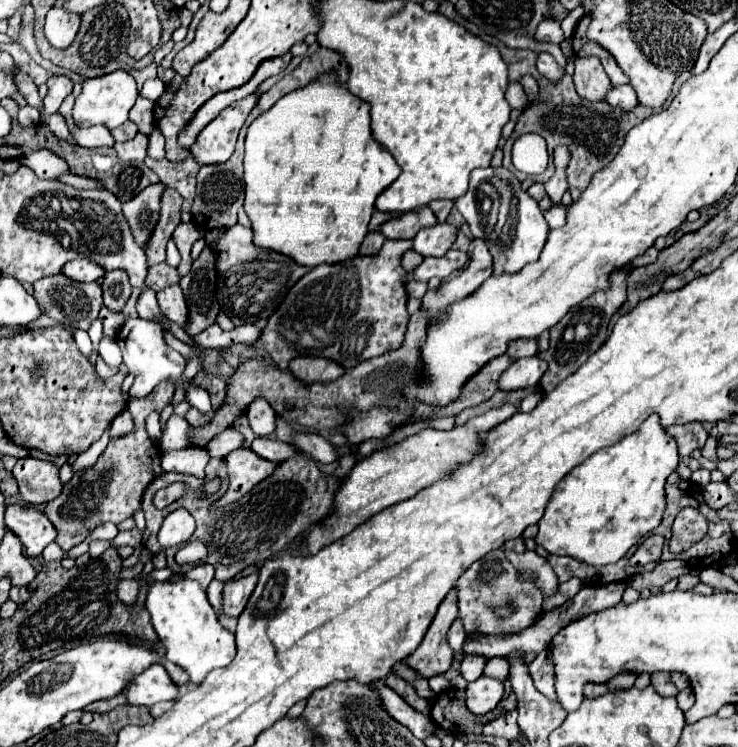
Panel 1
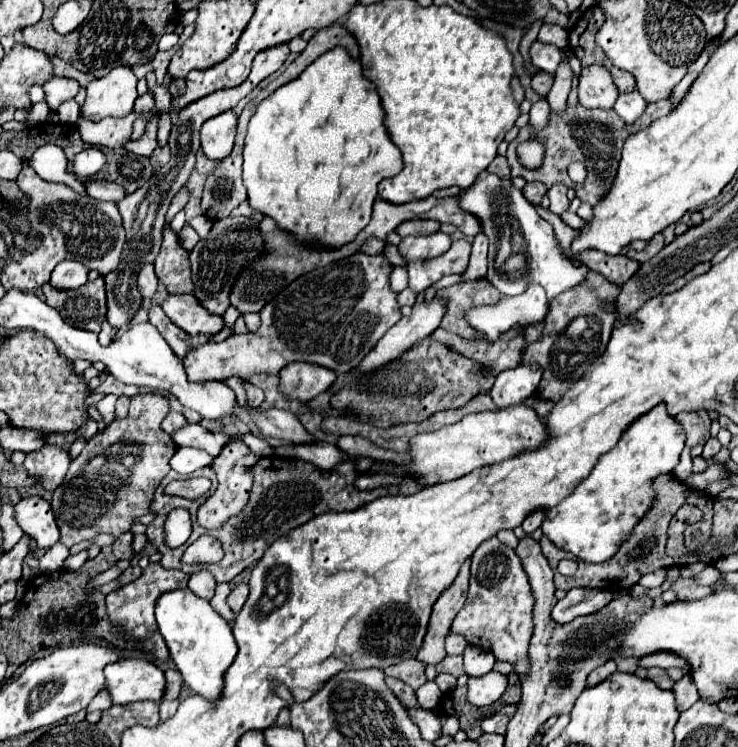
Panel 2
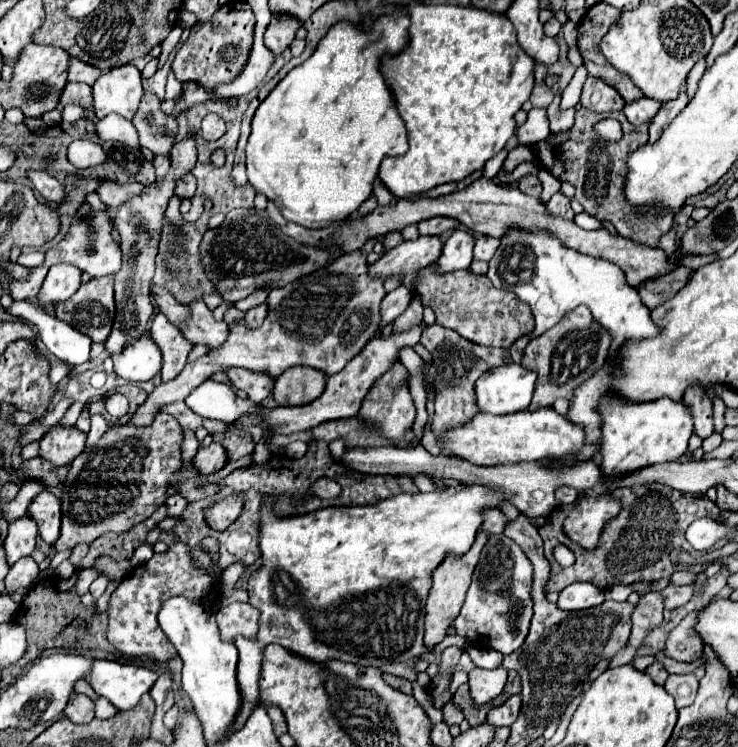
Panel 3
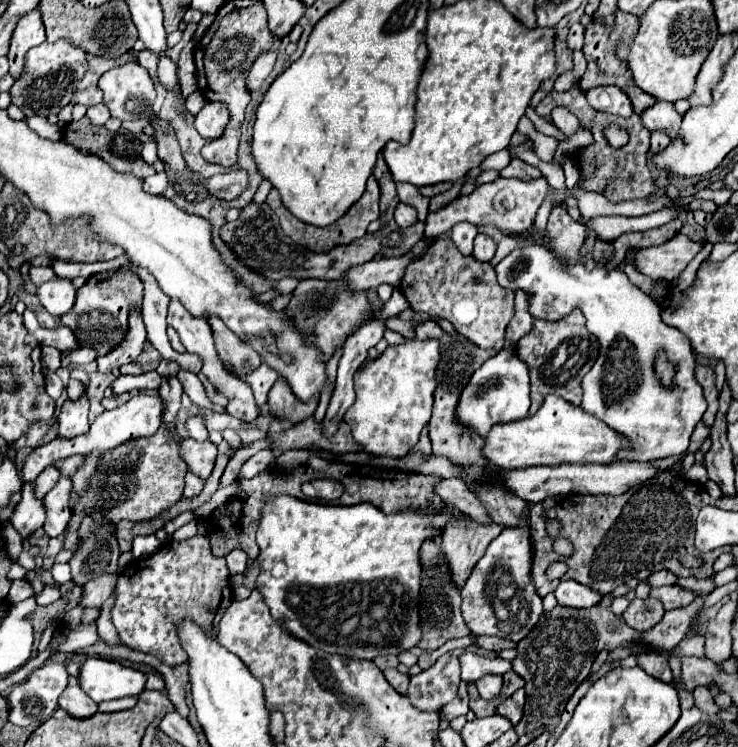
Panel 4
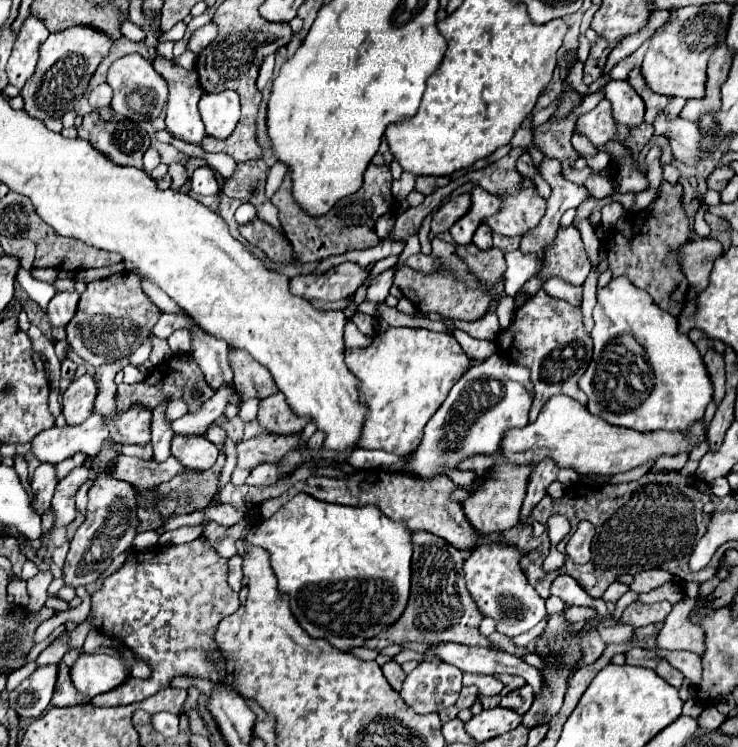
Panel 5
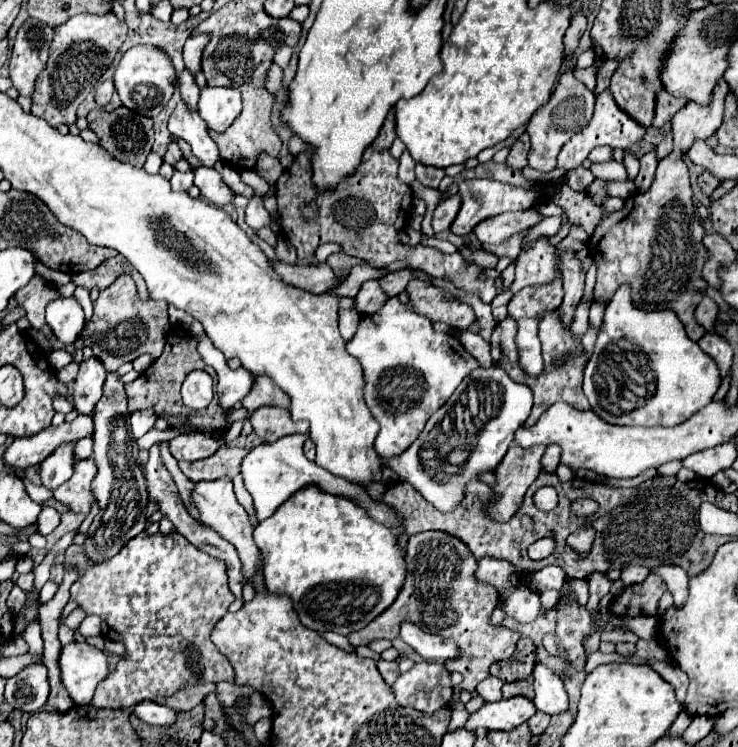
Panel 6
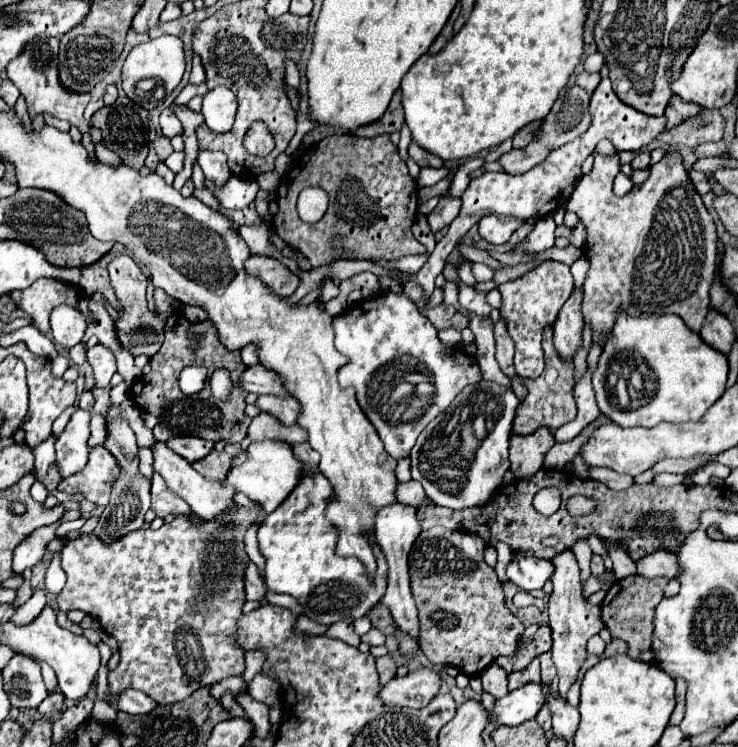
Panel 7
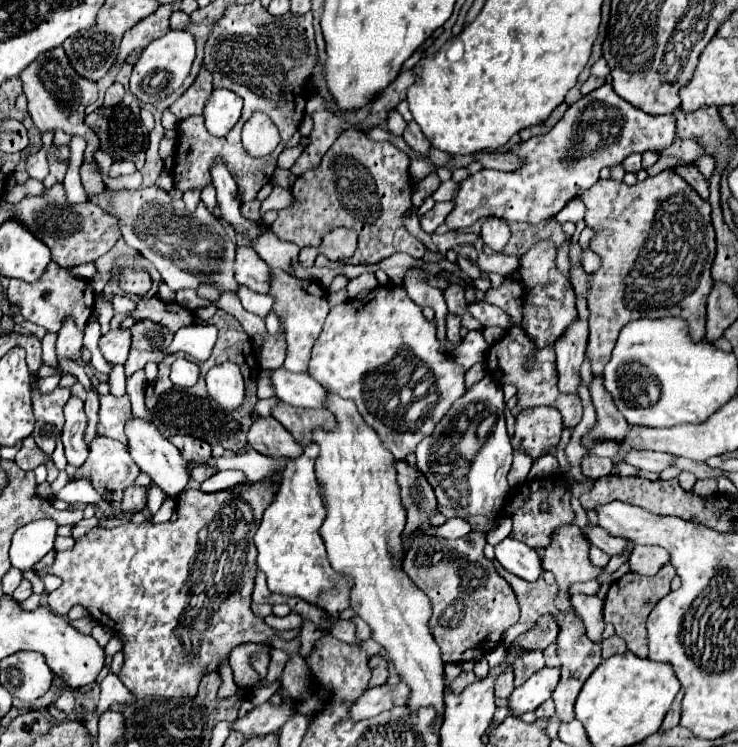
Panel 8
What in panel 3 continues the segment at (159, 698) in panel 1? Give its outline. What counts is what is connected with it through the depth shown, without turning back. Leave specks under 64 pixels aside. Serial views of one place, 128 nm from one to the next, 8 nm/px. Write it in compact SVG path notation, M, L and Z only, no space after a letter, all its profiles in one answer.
M96 660L92 668L92 688L98 696L110 700L118 710L128 710L138 704L138 700L150 692L158 674L150 668Z

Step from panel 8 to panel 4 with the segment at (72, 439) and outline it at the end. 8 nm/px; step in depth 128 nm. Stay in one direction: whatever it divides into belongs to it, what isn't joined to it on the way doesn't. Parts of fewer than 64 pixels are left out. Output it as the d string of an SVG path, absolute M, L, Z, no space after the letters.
M32 482L24 484L22 490L22 500L14 510L14 516L10 518L10 524L14 526L14 530L22 536L28 538L30 534L34 534L38 528L42 528L44 524L44 504L42 500L36 500L34 492L32 492Z

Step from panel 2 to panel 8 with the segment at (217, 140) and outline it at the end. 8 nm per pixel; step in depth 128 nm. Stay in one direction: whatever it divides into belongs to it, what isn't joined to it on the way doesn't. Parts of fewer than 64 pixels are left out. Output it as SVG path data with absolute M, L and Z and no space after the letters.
M218 88L212 90L210 98L204 104L204 118L206 128L212 136L228 134L242 114L242 100L232 90Z

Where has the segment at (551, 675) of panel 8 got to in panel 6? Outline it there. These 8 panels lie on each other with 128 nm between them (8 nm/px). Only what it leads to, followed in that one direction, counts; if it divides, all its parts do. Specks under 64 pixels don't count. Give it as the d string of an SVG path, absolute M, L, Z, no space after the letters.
M516 696L510 700L498 700L498 702L486 702L478 712L470 714L466 722L466 730L512 730L520 724L524 724L532 714L536 712L536 706L532 700L524 696Z

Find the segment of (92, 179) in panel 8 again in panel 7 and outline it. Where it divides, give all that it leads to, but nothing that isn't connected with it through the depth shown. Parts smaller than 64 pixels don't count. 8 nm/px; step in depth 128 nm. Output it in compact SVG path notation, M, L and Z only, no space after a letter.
M36 36L32 38L20 56L8 64L6 72L8 78L16 84L20 94L26 98L30 116L40 116L42 112L48 112L60 120L68 120L72 126L76 126L80 132L88 132L88 122L84 120L84 108L90 102L90 94L72 94L66 88L60 88L58 76L56 76L56 52L58 52L58 38L54 36Z

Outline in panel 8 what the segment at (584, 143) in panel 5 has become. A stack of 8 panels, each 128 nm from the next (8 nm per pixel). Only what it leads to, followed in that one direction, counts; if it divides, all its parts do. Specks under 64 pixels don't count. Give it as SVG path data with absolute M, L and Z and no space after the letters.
M672 170L648 176L644 182L636 182L634 186L626 186L612 178L600 178L592 188L580 194L580 200L586 206L584 222L594 230L590 250L600 256L600 268L588 278L590 338L586 356L592 362L592 372L602 374L620 328L636 318L682 316L690 326L692 340L702 340L706 324L706 298L712 290L710 268L716 256L710 204Z

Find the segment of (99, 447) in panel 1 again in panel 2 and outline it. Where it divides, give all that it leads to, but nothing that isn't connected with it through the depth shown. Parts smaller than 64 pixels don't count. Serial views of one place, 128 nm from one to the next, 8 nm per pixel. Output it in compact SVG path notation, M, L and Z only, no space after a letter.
M106 394L106 396L96 404L96 410L100 412L100 416L102 416L102 420L104 420L106 426L114 420L114 402L116 402L116 398L118 398L118 396L114 396L114 394Z

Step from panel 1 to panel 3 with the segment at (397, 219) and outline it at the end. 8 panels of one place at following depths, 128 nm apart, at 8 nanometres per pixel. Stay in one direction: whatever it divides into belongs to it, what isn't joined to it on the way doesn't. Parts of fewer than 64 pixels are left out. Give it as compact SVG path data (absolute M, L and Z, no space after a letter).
M430 218L430 220L422 220L418 224L418 234L420 236L440 236L446 230L458 228L460 224L456 224L456 220L444 220L444 218Z

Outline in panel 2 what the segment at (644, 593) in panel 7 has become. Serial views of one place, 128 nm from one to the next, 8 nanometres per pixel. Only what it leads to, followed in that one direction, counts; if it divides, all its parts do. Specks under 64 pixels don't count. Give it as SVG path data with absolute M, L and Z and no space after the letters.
M684 578L676 580L672 590L676 590L678 600L696 600L696 598L704 598L712 592L708 586L700 586L694 580L684 580Z

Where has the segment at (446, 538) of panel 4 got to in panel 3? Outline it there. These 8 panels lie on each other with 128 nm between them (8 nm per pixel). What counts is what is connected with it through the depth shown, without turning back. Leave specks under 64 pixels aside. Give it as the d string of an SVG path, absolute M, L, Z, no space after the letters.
M480 530L478 536L476 536L476 540L474 540L474 544L472 544L472 548L460 560L448 556L448 560L436 568L436 572L434 572L434 584L432 584L428 602L426 602L426 634L424 634L424 644L426 644L428 652L432 652L434 646L444 640L450 624L458 616L458 612L460 612L460 608L464 604L464 598L466 598L466 590L470 586L472 572L474 572L474 568L478 564L478 558L480 558L480 552L482 552L486 540L488 540L488 534L484 530Z

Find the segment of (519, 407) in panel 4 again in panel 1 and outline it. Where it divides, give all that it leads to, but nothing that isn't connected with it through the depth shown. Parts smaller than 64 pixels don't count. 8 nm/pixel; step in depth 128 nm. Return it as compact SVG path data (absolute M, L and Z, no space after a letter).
M538 356L516 360L508 372L500 378L500 390L518 390L526 386L536 386L546 372L546 362Z

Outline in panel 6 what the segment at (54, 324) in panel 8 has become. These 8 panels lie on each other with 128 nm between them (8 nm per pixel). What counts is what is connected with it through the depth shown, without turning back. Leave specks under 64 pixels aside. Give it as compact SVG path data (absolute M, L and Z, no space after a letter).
M34 276L24 288L20 288L14 298L26 310L26 318L30 320L32 328L40 330L44 326L44 308L48 302L56 300L60 294L48 286L48 282L40 276Z

